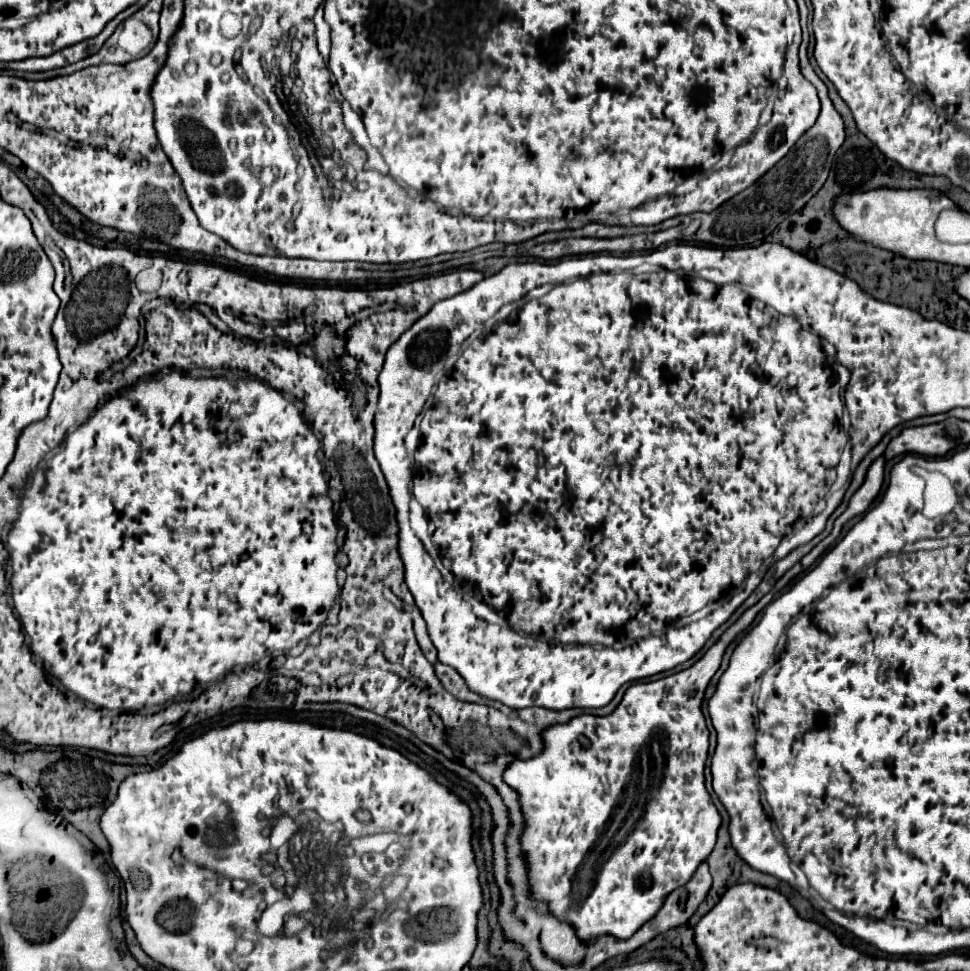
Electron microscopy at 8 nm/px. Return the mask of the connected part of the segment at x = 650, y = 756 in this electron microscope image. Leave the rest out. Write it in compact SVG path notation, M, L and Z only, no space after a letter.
M876 458L868 468L864 484L850 498L846 512L836 520L834 532L830 532L794 568L790 568L758 604L748 608L696 664L654 682L632 684L624 692L618 708L604 718L582 714L572 718L568 724L554 724L542 730L542 752L528 760L512 760L506 766L502 780L518 794L518 804L524 816L520 846L528 864L530 898L544 902L554 918L570 924L582 944L592 946L600 936L628 940L638 928L656 916L668 894L684 886L696 868L712 854L722 816L704 786L704 766L708 758L708 728L702 714L704 690L720 668L726 646L754 622L756 614L778 592L800 572L810 568L810 564L836 542L846 520L864 514L870 508L882 488L882 482L884 458Z

